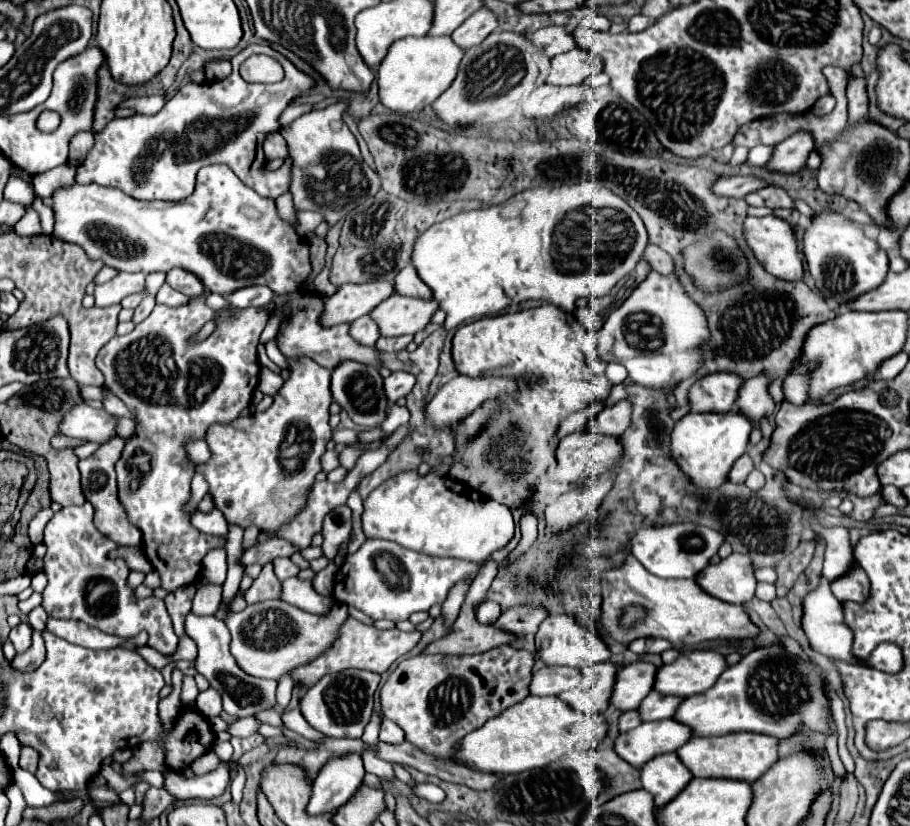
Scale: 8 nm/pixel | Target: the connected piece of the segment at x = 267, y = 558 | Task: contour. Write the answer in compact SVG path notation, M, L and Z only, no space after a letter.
M271 538L271 540L265 540L263 544L257 544L257 546L251 546L249 550L245 550L245 554L241 556L241 564L243 566L257 564L257 562L267 564L279 556L291 558L293 554L295 554L295 546L291 546L291 542Z

